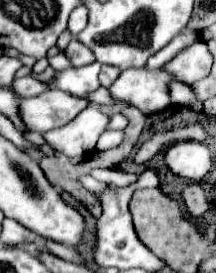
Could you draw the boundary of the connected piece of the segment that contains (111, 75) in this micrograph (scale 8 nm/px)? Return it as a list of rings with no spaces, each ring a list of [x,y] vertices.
[[[103,65],[101,67],[101,73],[99,73],[99,83],[103,85],[103,87],[111,87],[111,83],[119,77],[119,69],[115,69],[113,65]]]

